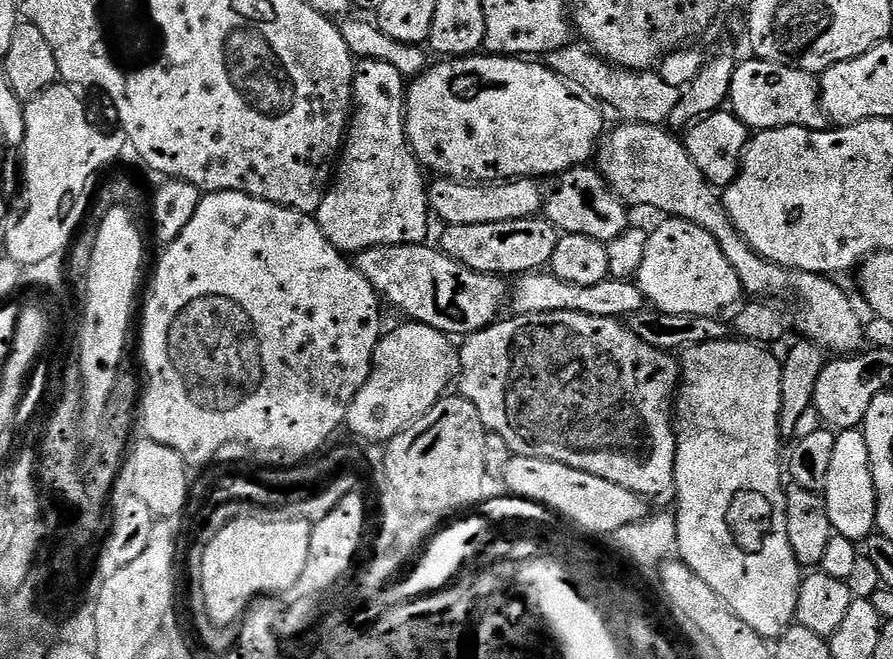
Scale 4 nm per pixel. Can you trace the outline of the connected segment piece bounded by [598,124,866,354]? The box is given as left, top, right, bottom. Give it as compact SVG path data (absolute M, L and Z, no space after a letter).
M622 124L613 127L607 133L606 139L598 148L598 171L608 182L609 188L624 201L625 205L637 204L640 208L657 208L664 212L665 217L685 220L710 234L714 242L726 254L726 262L734 266L734 274L738 274L743 291L748 292L752 298L776 298L772 296L784 296L789 292L796 299L796 324L801 328L803 339L810 340L819 348L827 350L832 354L852 354L857 351L866 340L866 324L856 313L852 300L835 284L835 279L818 272L794 272L778 266L766 258L762 258L746 242L746 238L736 231L730 214L724 208L721 193L704 177L702 170L694 166L690 154L684 149L679 139L671 136L671 131L663 132L663 127L655 124Z

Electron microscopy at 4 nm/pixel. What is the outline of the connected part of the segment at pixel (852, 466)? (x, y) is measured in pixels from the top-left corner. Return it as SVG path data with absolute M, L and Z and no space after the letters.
M846 428L836 432L834 455L830 458L830 474L826 474L826 486L822 495L835 535L864 542L877 531L874 474L870 466L870 450L860 428Z

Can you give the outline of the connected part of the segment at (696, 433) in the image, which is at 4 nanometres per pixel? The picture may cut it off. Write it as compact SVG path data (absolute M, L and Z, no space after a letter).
M725 338L710 343L700 343L698 346L685 349L680 356L681 383L674 402L674 427L676 430L676 499L674 512L676 517L676 552L698 578L703 578L719 596L726 606L750 626L765 640L772 642L791 628L796 619L798 592L802 579L802 569L794 558L794 550L790 546L790 534L786 532L786 476L782 471L782 452L780 456L780 414L781 414L781 370L783 365L767 347L751 341Z

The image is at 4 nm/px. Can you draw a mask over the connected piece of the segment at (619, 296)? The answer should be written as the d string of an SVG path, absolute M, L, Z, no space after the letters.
M541 270L535 274L519 277L515 284L510 306L512 304L514 308L512 310L518 316L543 312L573 312L590 314L598 318L631 318L637 312L645 311L646 308L646 301L639 284L630 280L609 278L602 282L594 282L594 286L574 286L574 282L562 282L557 276Z

